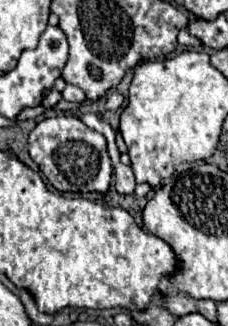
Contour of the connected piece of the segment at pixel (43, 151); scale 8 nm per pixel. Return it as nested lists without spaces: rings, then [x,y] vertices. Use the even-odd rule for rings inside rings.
[[[59,114],[41,120],[29,134],[29,154],[43,176],[59,192],[107,192],[111,184],[111,160],[103,134],[87,128],[79,118]]]

